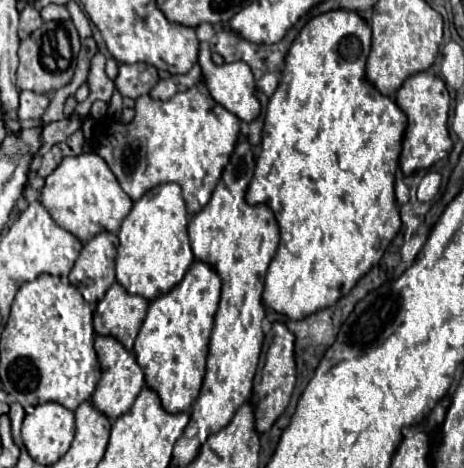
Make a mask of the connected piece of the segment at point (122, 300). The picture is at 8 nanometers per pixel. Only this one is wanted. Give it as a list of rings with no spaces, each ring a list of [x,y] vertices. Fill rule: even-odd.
[[[119,283],[111,285],[93,313],[93,329],[97,335],[115,337],[127,351],[145,319],[149,301],[139,295],[129,295]]]

